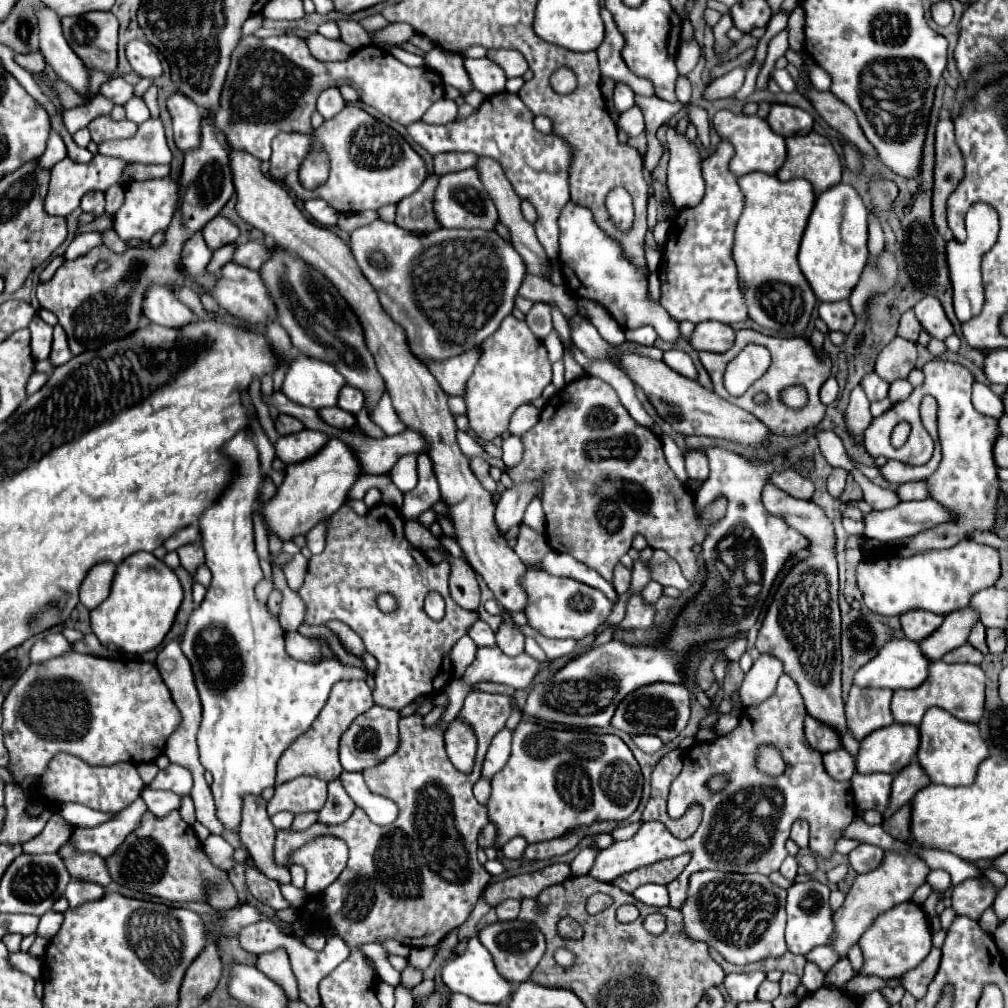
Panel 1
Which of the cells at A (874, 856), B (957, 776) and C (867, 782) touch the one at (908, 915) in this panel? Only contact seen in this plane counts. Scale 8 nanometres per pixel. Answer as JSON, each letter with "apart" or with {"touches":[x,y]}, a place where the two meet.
{"A":"apart","B":"apart","C":"apart"}

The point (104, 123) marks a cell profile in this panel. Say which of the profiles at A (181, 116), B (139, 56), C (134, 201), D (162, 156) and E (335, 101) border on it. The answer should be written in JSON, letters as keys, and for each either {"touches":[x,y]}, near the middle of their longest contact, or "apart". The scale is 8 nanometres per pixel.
{"A":"apart","B":"apart","C":"apart","D":{"touches":[120,139]},"E":"apart"}

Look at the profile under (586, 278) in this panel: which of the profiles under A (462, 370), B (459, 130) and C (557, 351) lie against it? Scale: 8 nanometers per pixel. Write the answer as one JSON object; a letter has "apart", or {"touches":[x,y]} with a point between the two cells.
{"A":"apart","B":{"touches":[559,230]},"C":"apart"}

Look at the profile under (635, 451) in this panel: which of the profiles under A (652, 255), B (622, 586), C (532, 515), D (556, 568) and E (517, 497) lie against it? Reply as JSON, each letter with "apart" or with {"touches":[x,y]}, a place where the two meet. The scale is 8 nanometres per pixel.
{"A":"apart","B":{"touches":[612,571]},"C":{"touches":[543,513]},"D":{"touches":[582,563]},"E":{"touches":[533,481]}}

